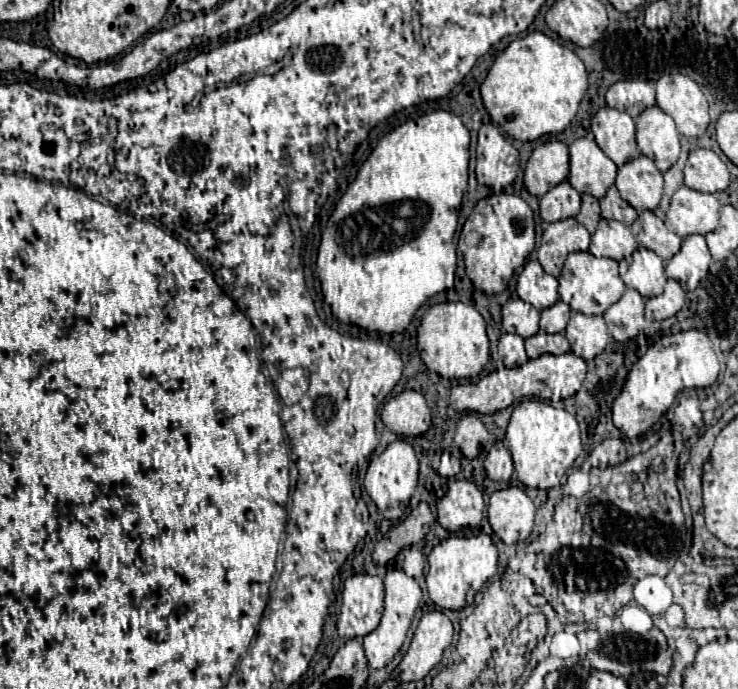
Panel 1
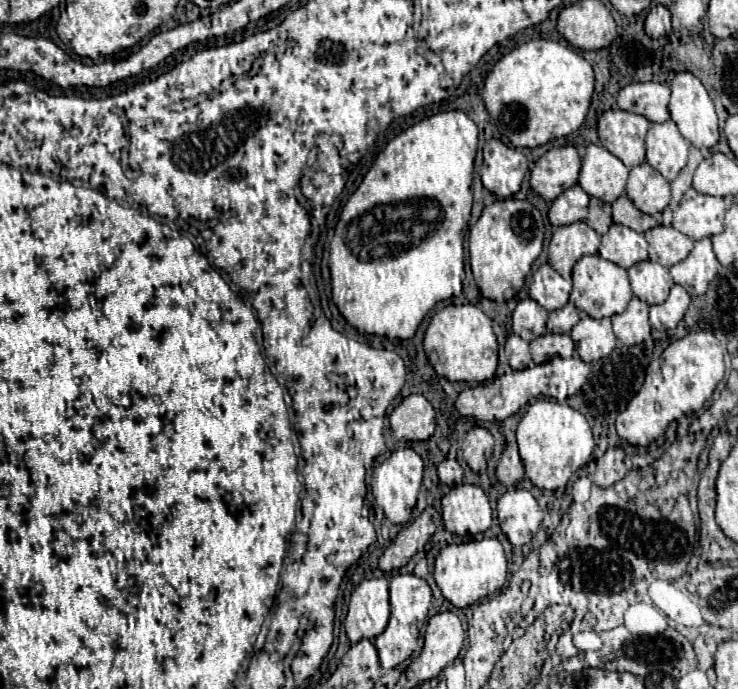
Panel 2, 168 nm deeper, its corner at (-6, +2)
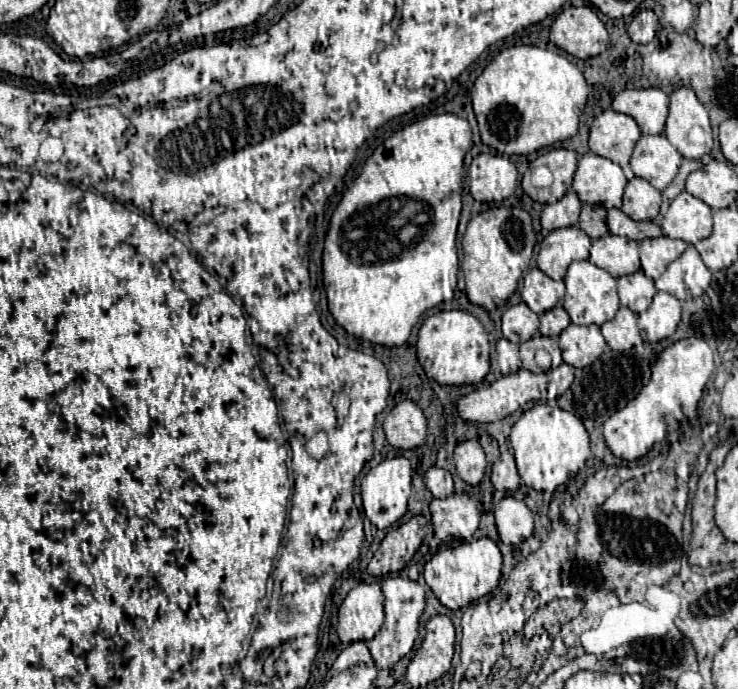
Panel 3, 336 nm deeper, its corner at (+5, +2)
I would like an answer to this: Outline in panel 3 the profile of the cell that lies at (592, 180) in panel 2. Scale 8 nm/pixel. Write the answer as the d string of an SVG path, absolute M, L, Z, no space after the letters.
M593 152L579 156L573 190L581 202L601 204L603 208L621 208L625 184L627 178L623 170L611 160Z

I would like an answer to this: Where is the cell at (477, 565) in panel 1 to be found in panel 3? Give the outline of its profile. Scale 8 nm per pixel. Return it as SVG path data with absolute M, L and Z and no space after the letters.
M479 538L463 542L455 548L445 548L425 564L423 578L443 606L459 610L469 606L469 602L473 602L475 598L481 598L497 588L501 578L501 552L489 538Z

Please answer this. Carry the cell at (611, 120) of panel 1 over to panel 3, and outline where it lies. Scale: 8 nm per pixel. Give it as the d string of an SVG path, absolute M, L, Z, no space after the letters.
M605 110L591 124L589 148L593 154L605 156L621 168L627 168L639 136L641 130L631 116L615 110Z

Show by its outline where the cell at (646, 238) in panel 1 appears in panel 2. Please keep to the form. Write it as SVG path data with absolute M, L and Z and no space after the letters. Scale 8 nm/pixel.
M656 226L644 232L644 236L650 244L650 258L666 268L682 262L694 248L694 242L672 226Z

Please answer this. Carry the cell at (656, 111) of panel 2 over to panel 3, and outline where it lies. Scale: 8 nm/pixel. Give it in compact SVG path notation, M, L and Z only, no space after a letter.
M627 88L613 98L613 110L635 118L643 134L663 134L669 96L661 88Z

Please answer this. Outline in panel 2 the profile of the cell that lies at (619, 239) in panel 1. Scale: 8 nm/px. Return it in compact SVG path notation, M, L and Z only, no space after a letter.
M612 224L610 230L602 236L598 254L622 268L630 268L632 264L648 258L648 242L640 232L620 224Z

